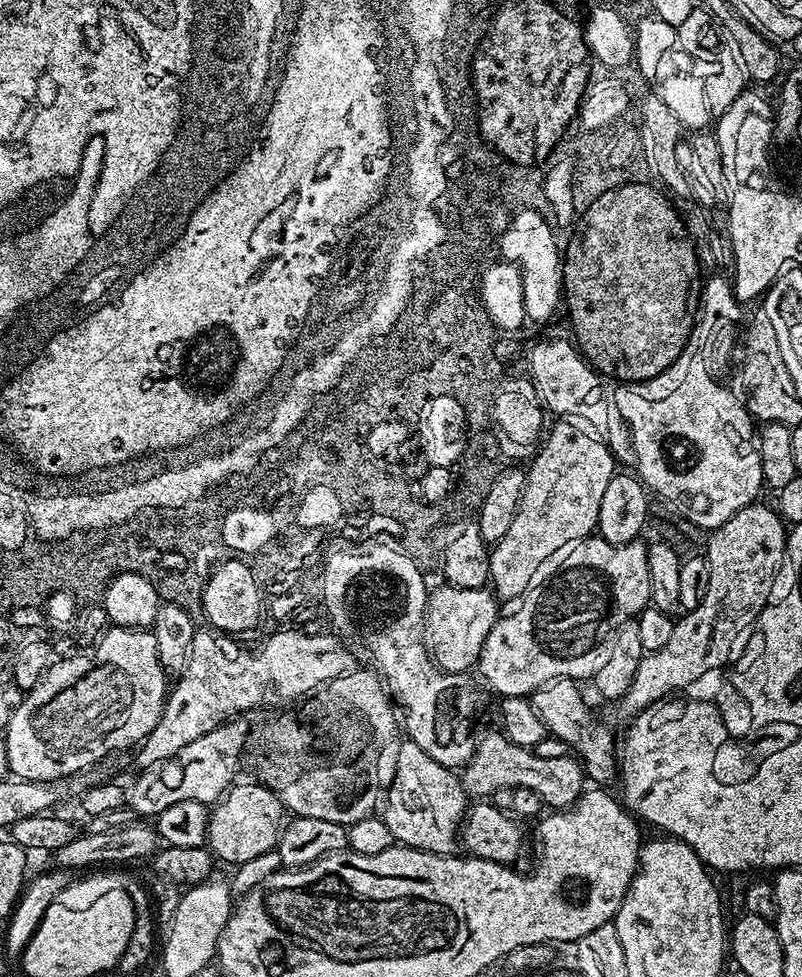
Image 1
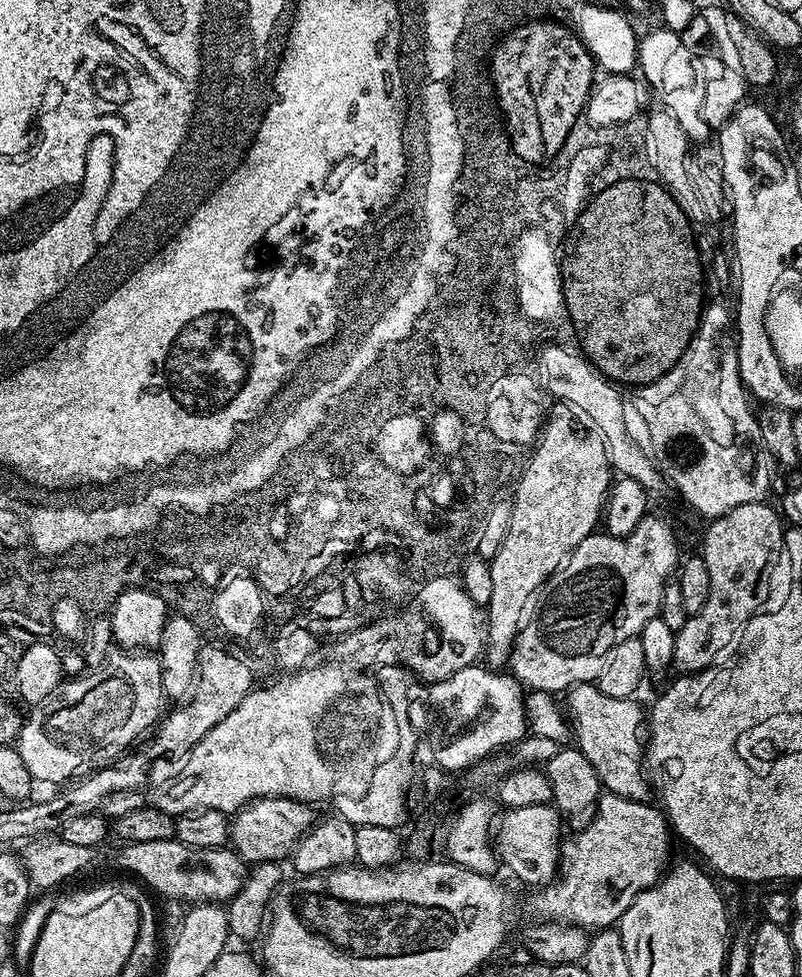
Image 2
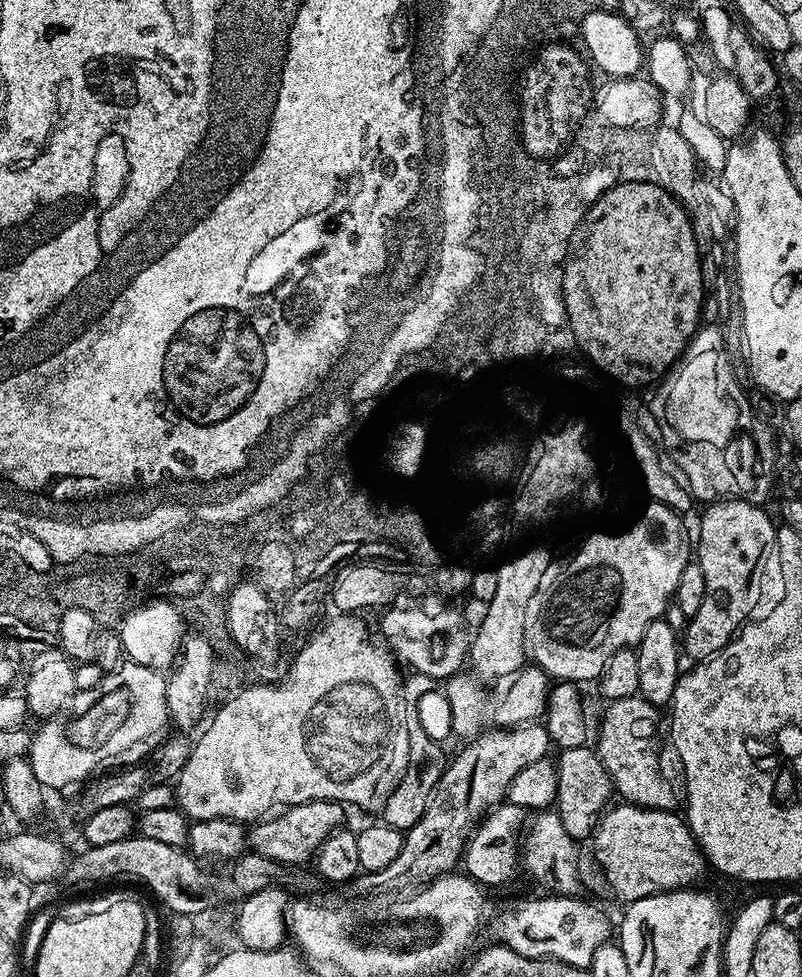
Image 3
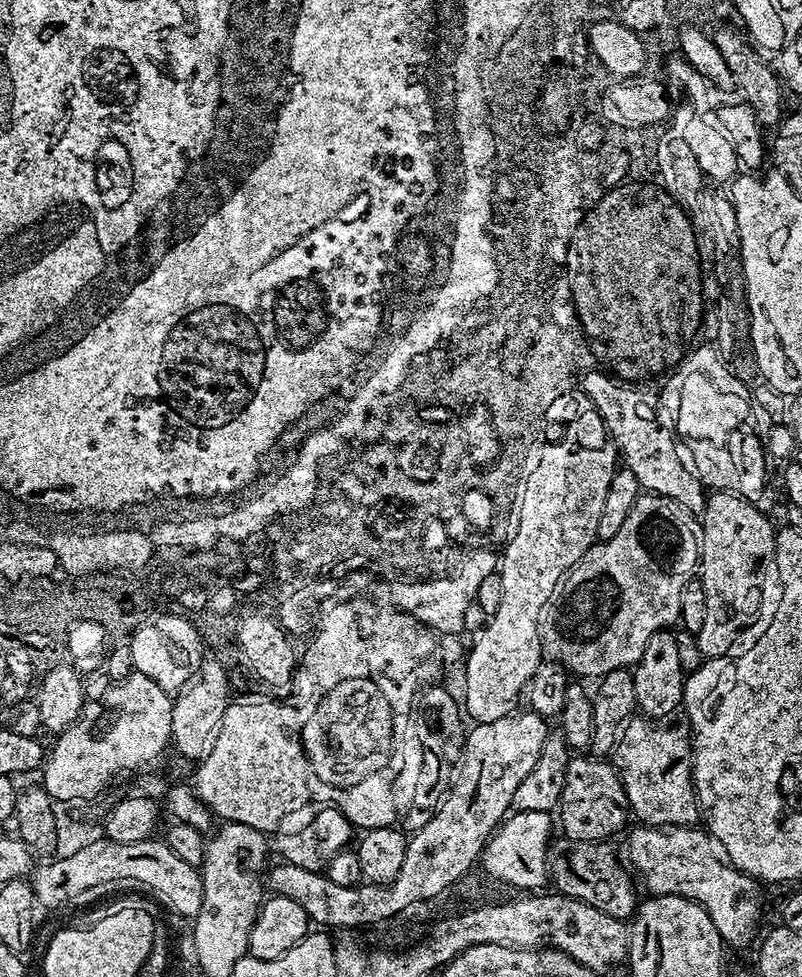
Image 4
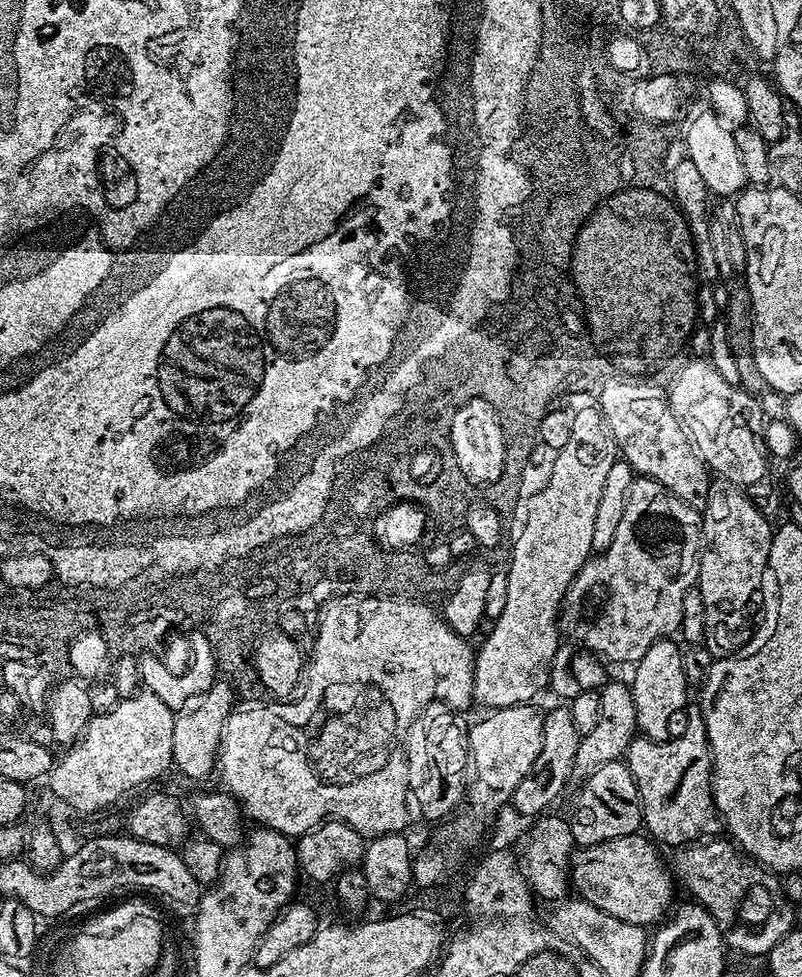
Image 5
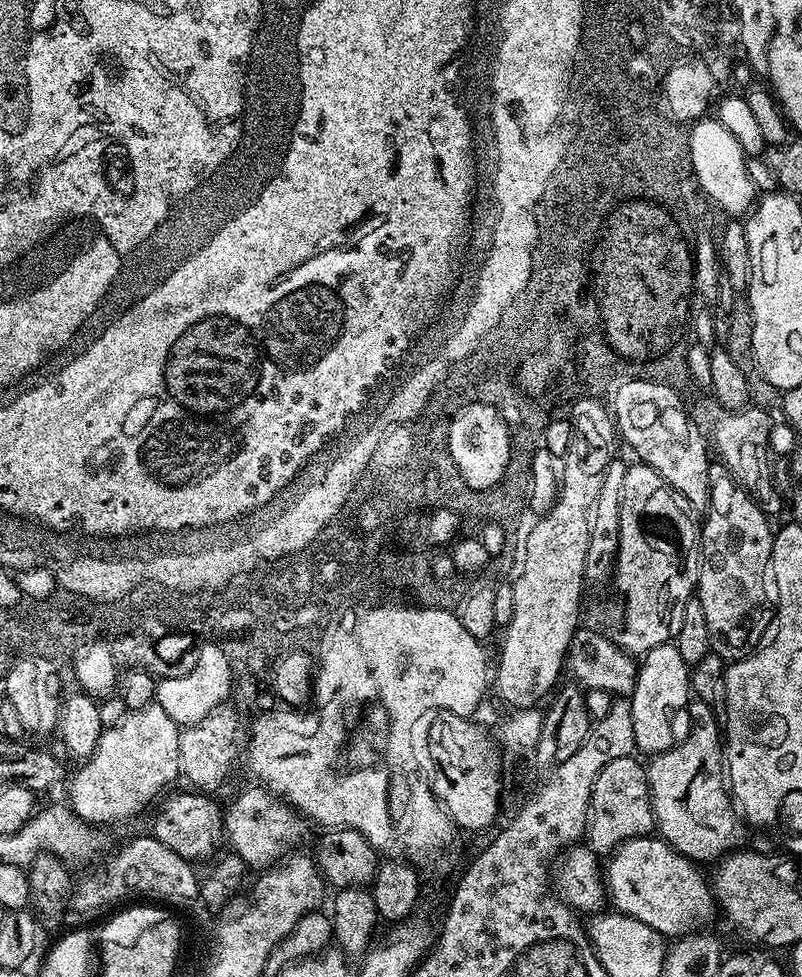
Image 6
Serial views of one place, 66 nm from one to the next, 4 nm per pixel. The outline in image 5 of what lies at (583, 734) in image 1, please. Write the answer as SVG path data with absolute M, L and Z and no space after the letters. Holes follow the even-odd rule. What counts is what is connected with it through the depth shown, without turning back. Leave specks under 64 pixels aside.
M689 707L687 716L688 725L681 730L680 736L673 735L666 740L650 740L646 736L637 735L630 742L626 753L628 769L638 786L643 827L647 835L660 846L683 846L699 841L702 836L700 828L707 826L708 815L713 815L714 812L714 769L706 726L699 707Z

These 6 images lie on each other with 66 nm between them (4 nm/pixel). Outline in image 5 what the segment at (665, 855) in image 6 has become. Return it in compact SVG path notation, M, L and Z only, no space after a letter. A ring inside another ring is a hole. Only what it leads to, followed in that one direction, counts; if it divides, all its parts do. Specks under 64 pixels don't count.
M647 835L623 836L610 838L601 844L589 848L580 848L570 861L570 884L578 891L579 899L590 902L598 910L611 914L614 918L622 918L622 922L630 922L641 926L656 926L669 915L672 904L672 888L674 877L669 865L659 856L657 845Z

